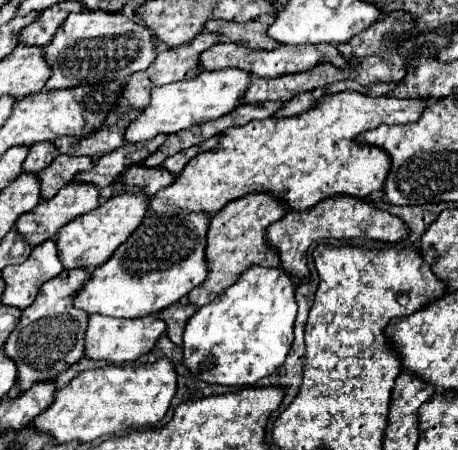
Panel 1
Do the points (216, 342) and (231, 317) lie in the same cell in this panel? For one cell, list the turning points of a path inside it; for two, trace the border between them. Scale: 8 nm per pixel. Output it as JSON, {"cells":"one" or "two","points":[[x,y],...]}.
{"cells":"one","points":[[217,327]]}

